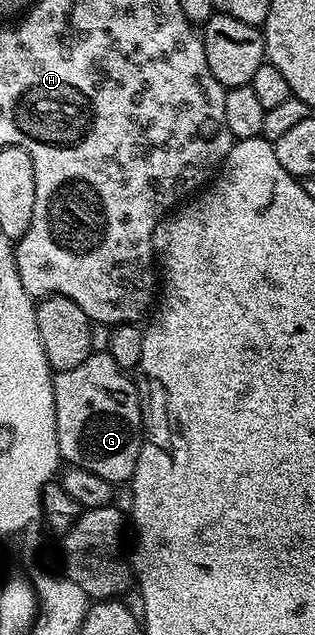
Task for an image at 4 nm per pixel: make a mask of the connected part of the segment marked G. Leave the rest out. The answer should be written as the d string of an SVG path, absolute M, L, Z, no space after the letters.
M105 350L92 351L81 366L73 366L73 370L54 373L53 394L55 395L55 429L59 443L59 455L68 465L84 468L101 478L112 482L130 481L135 473L139 451L145 439L145 408L141 403L141 392L135 389L128 373L113 362L113 358Z

